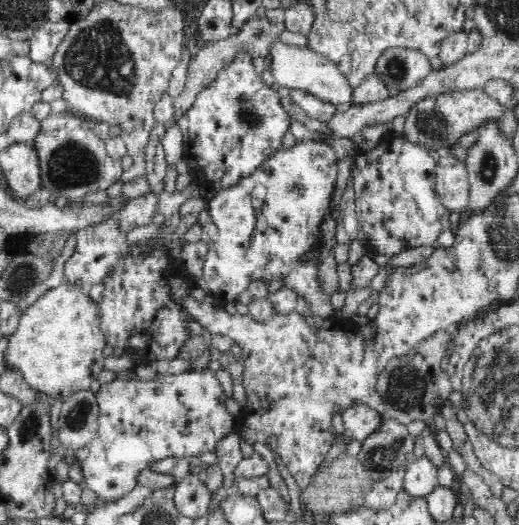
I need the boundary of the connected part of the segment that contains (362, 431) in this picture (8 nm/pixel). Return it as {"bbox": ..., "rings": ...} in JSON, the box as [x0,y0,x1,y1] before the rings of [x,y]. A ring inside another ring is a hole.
{"bbox":[341,403,384,441],"rings":[[[360,403],[350,405],[341,416],[345,435],[357,441],[365,441],[384,419],[382,414]]]}

